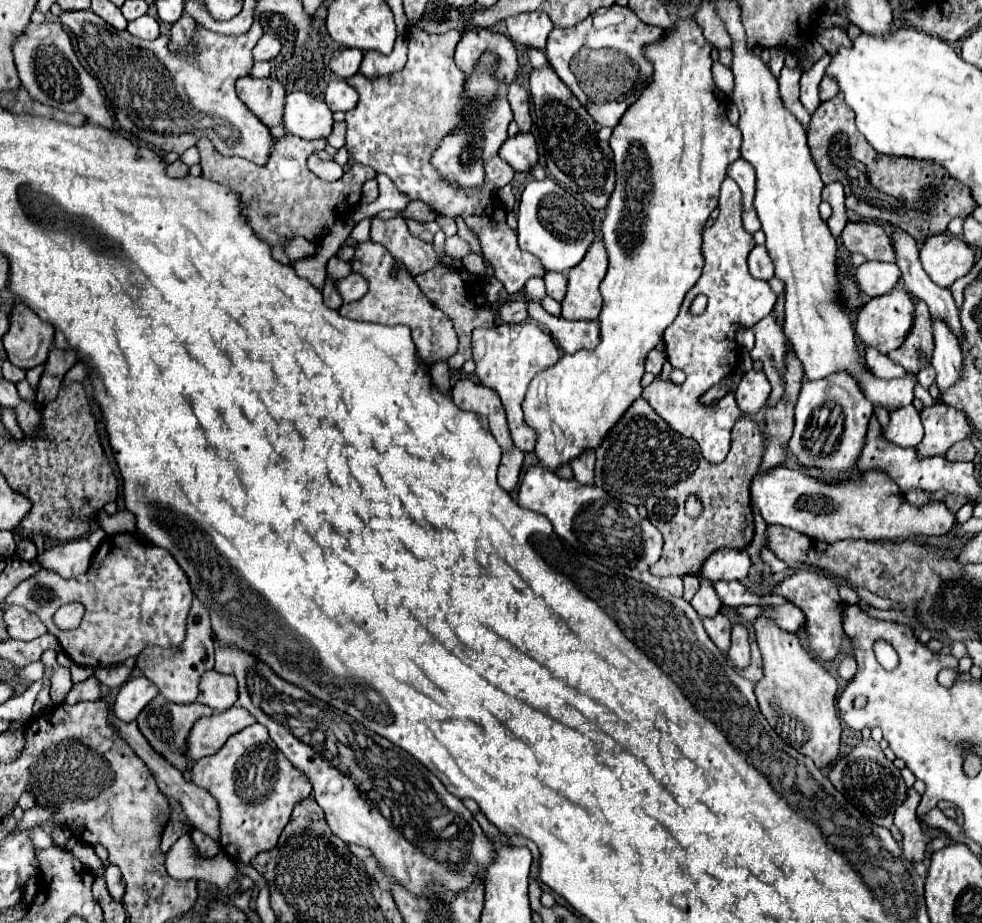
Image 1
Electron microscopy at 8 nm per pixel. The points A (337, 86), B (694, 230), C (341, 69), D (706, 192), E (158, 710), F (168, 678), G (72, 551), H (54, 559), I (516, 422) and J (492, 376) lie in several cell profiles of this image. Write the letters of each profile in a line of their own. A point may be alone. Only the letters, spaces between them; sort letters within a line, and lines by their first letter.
A
B D
C
E
F
G H
I J

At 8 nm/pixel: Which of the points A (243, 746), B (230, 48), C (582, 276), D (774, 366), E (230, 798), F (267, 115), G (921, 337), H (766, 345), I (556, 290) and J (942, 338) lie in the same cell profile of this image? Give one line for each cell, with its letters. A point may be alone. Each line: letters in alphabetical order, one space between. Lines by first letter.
A E
B
C
D H
F
G
I
J

